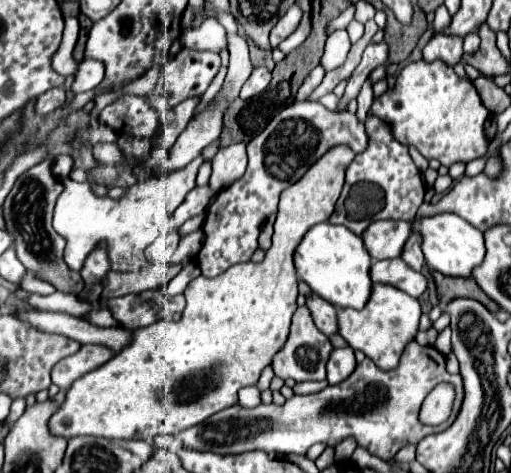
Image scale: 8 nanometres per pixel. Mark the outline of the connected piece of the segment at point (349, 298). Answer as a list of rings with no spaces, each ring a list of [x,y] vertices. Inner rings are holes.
[[[319,223],[313,225],[293,253],[293,263],[297,269],[297,277],[303,279],[313,293],[321,295],[325,301],[333,303],[335,307],[353,307],[361,309],[365,299],[369,299],[369,287],[373,281],[369,279],[371,257],[365,251],[359,235],[353,235],[347,227],[333,225],[333,223]]]

